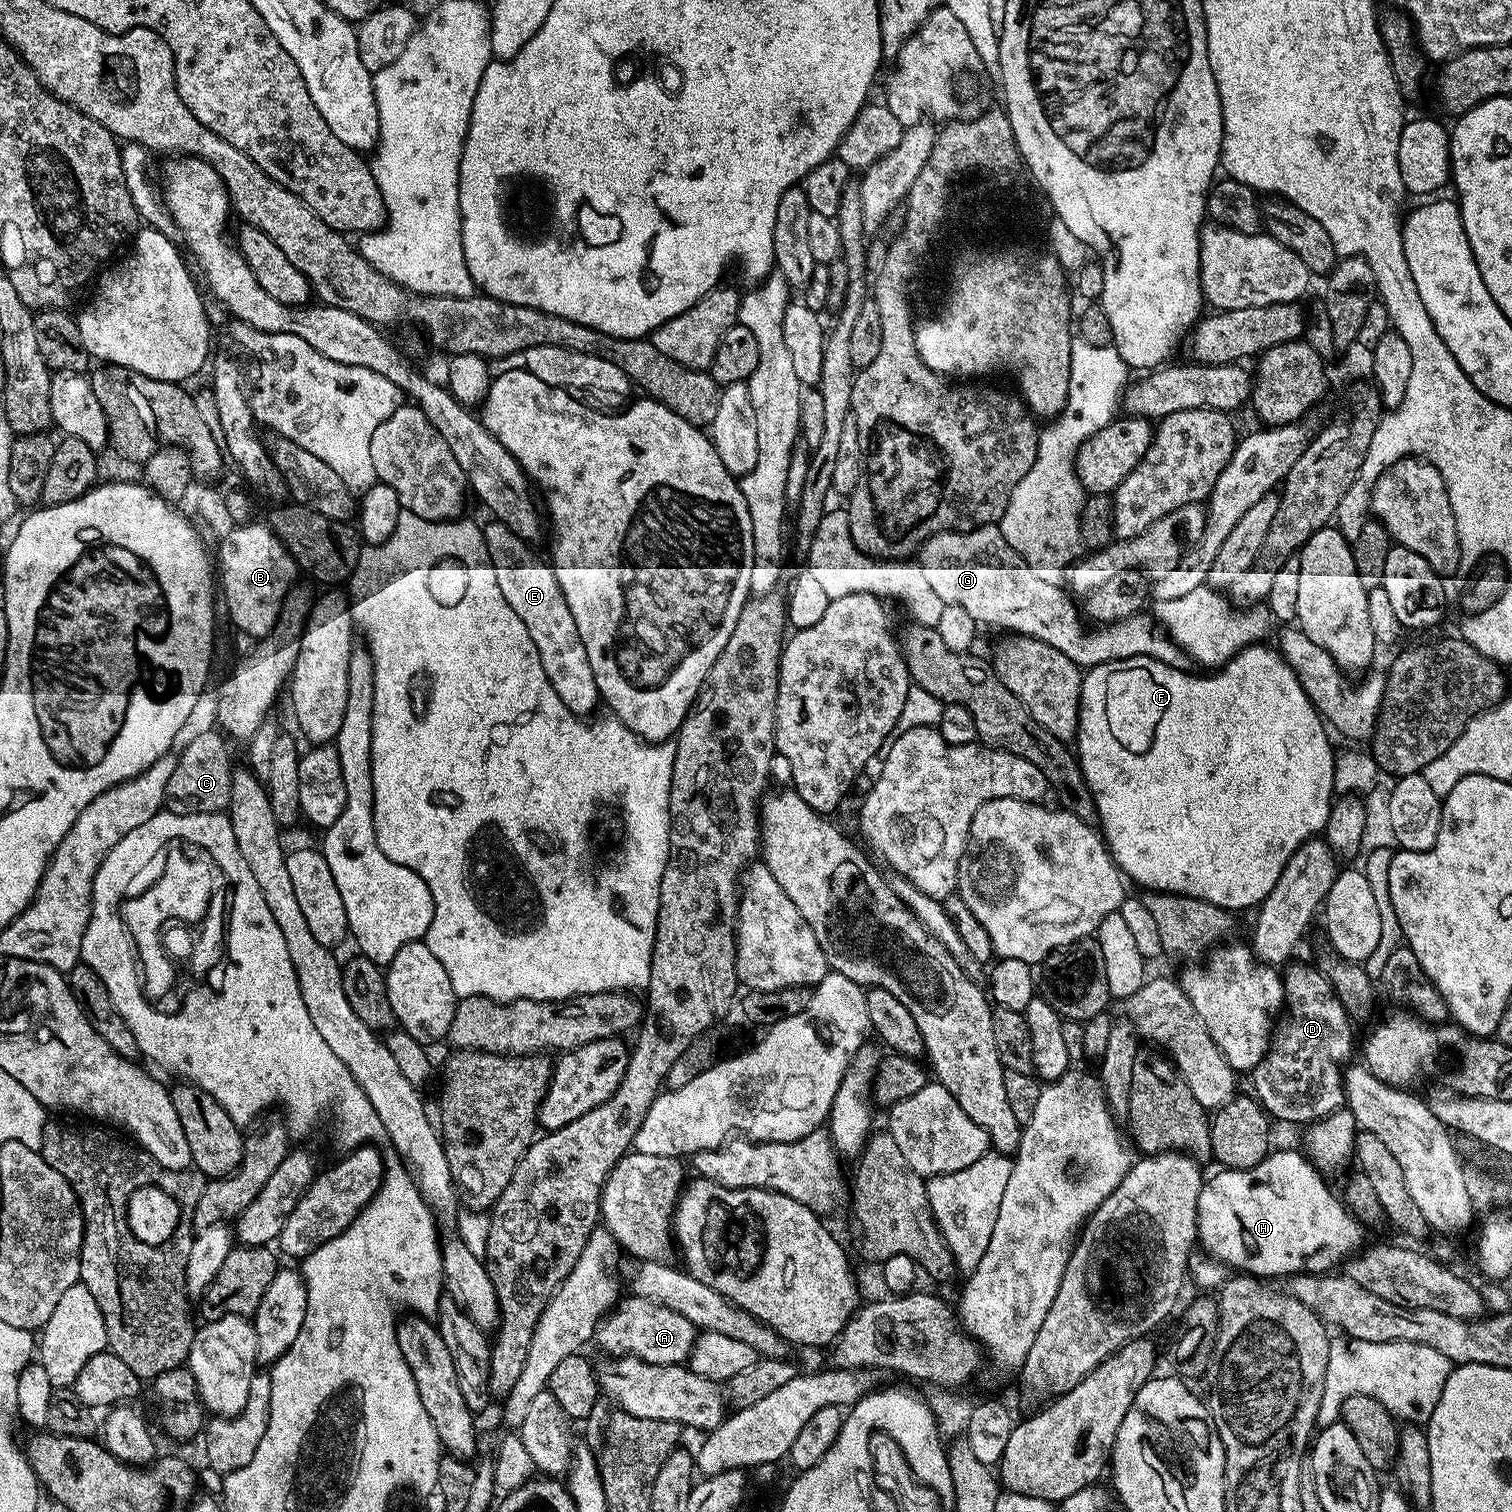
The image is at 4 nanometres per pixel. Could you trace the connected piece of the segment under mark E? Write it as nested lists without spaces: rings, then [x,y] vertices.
[[[495,518],[489,521],[483,525],[484,541],[494,578],[498,578],[498,590],[502,590],[506,602],[510,602],[510,610],[514,610],[514,614],[522,618],[526,630],[530,630],[530,638],[534,638],[534,646],[538,646],[538,658],[542,658],[542,670],[546,670],[554,694],[558,694],[576,716],[591,717],[596,704],[601,703],[600,691],[594,682],[594,670],[590,670],[586,646],[578,634],[574,614],[570,614],[570,606],[566,606],[566,594],[562,594],[562,586],[558,586],[551,563],[536,560],[528,549],[531,548],[529,541],[518,538],[510,526]]]

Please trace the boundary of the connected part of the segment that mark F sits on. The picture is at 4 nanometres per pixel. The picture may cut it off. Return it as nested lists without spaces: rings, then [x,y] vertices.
[[[1261,642],[1251,644],[1250,647],[1244,648],[1235,656],[1229,664],[1223,668],[1213,671],[1208,676],[1191,676],[1191,671],[1183,668],[1171,668],[1168,664],[1158,662],[1149,656],[1135,656],[1134,658],[1126,658],[1125,660],[1111,660],[1109,664],[1096,664],[1093,668],[1087,669],[1083,673],[1080,681],[1080,725],[1076,731],[1074,741],[1074,755],[1080,762],[1080,769],[1086,778],[1086,786],[1090,790],[1090,794],[1094,798],[1094,806],[1096,807],[1096,819],[1098,821],[1099,831],[1102,833],[1102,839],[1108,845],[1109,852],[1116,862],[1116,867],[1129,881],[1133,880],[1136,884],[1141,884],[1141,889],[1155,890],[1158,892],[1177,892],[1180,896],[1193,896],[1199,900],[1210,902],[1219,908],[1227,908],[1229,910],[1237,910],[1236,908],[1252,908],[1255,909],[1270,894],[1270,890],[1274,890],[1274,882],[1278,882],[1278,878],[1282,874],[1282,870],[1290,862],[1290,858],[1307,840],[1319,837],[1325,831],[1327,820],[1331,816],[1332,805],[1334,801],[1334,770],[1336,769],[1336,752],[1332,744],[1328,741],[1329,729],[1326,727],[1326,721],[1321,716],[1319,710],[1310,702],[1310,698],[1306,694],[1306,690],[1302,690],[1302,686],[1298,682],[1298,678],[1294,674],[1292,667],[1284,661],[1284,657],[1280,655],[1275,647],[1267,648],[1267,643]]]

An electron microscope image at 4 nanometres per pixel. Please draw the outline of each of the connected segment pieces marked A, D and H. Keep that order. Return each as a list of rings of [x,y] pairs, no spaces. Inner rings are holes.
[[[634,1295],[627,1299],[621,1299],[596,1328],[594,1340],[600,1343],[602,1351],[608,1352],[604,1354],[612,1358],[636,1356],[651,1364],[684,1364],[696,1345],[696,1325],[653,1300],[643,1300],[641,1296]]]
[[[1289,963],[1282,972],[1288,1024],[1282,1025],[1281,1028],[1279,1025],[1273,1031],[1267,1052],[1256,1067],[1251,1069],[1253,1088],[1251,1091],[1273,1121],[1285,1120],[1288,1124],[1308,1126],[1323,1116],[1329,1116],[1330,1113],[1341,1111],[1345,1107],[1344,1067],[1353,1059],[1351,1056],[1354,1020],[1344,1009],[1344,1004],[1332,988],[1332,983],[1324,977],[1319,967],[1312,965],[1311,968],[1308,964],[1296,963]]]
[[[1272,1150],[1269,1151],[1268,1157],[1265,1160],[1258,1162],[1258,1166],[1254,1166],[1253,1168],[1220,1170],[1217,1176],[1211,1177],[1209,1175],[1205,1179],[1204,1184],[1200,1188],[1200,1197],[1198,1198],[1196,1234],[1199,1247],[1207,1252],[1213,1260],[1219,1260],[1221,1264],[1227,1266],[1229,1269],[1239,1270],[1241,1273],[1257,1278],[1272,1278],[1268,1276],[1284,1276],[1283,1278],[1288,1278],[1293,1274],[1331,1273],[1335,1269],[1332,1268],[1335,1264],[1337,1266],[1343,1265],[1349,1257],[1361,1251],[1362,1245],[1365,1243],[1365,1241],[1363,1242],[1364,1231],[1366,1231],[1365,1225],[1348,1211],[1343,1199],[1337,1193],[1335,1196],[1328,1189],[1328,1184],[1324,1181],[1327,1179],[1322,1175],[1320,1169],[1312,1163],[1311,1159],[1303,1151],[1300,1152],[1276,1152],[1276,1150]]]

